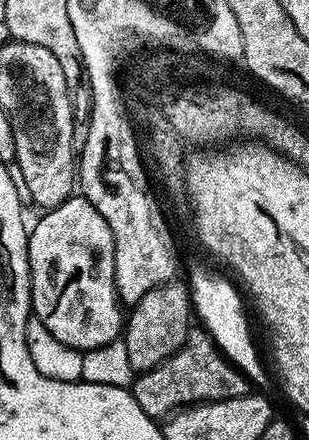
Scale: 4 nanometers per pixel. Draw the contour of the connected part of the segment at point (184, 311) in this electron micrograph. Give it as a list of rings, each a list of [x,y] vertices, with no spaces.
[[[182,279],[165,281],[135,303],[124,321],[124,340],[133,372],[146,373],[173,355],[190,334],[190,319],[192,321],[190,290]]]

